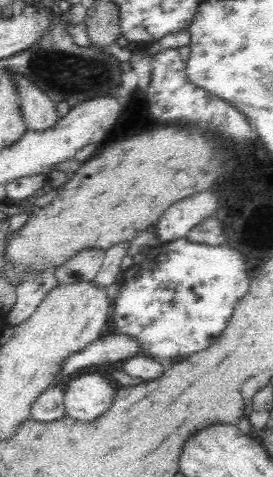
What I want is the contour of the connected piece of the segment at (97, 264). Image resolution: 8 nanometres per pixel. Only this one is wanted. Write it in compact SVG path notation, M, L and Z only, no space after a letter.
M85 249L64 265L55 269L55 287L59 285L88 283L101 268L106 252L101 249Z

